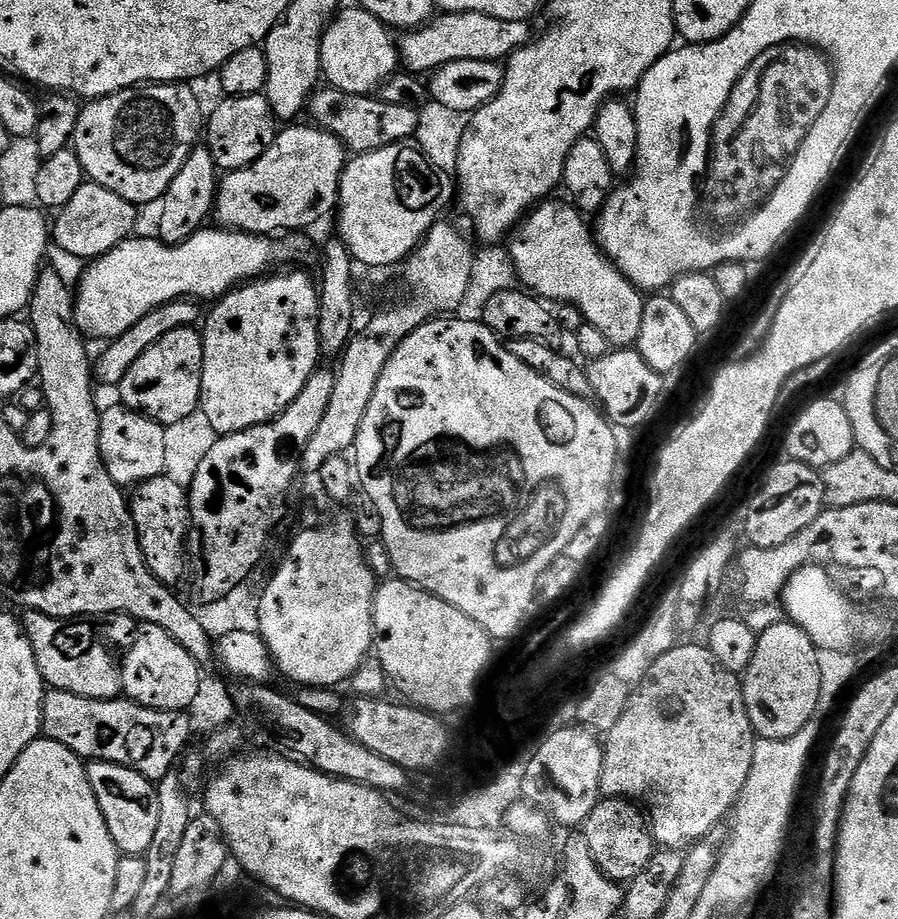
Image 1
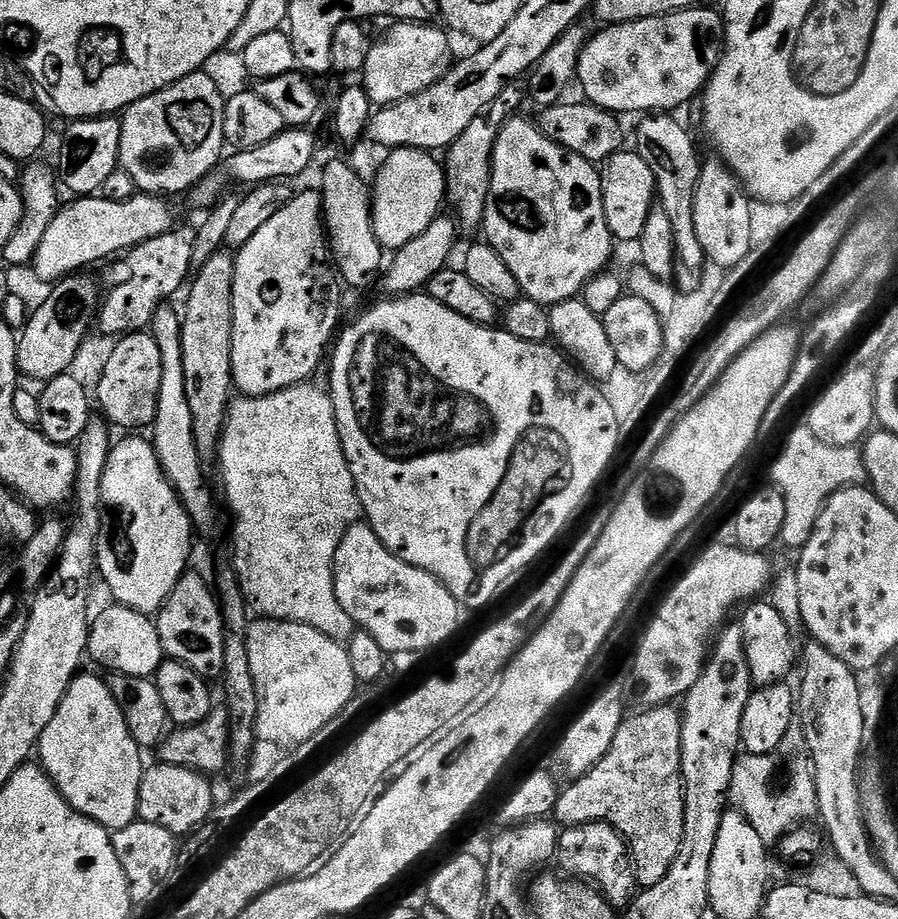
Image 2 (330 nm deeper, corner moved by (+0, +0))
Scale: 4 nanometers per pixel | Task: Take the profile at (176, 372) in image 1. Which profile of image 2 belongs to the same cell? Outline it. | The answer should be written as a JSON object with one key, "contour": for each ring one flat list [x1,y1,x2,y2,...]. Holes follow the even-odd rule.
{"contour":[[145,330,129,332,128,335,119,337,113,344,116,345,113,346,112,353,109,354,108,361,100,372,96,392,94,388,99,411,109,425,117,429,118,427,128,428,124,430,147,429,155,418,159,386,162,383,162,356,159,354,158,342,155,341,151,331]]}

